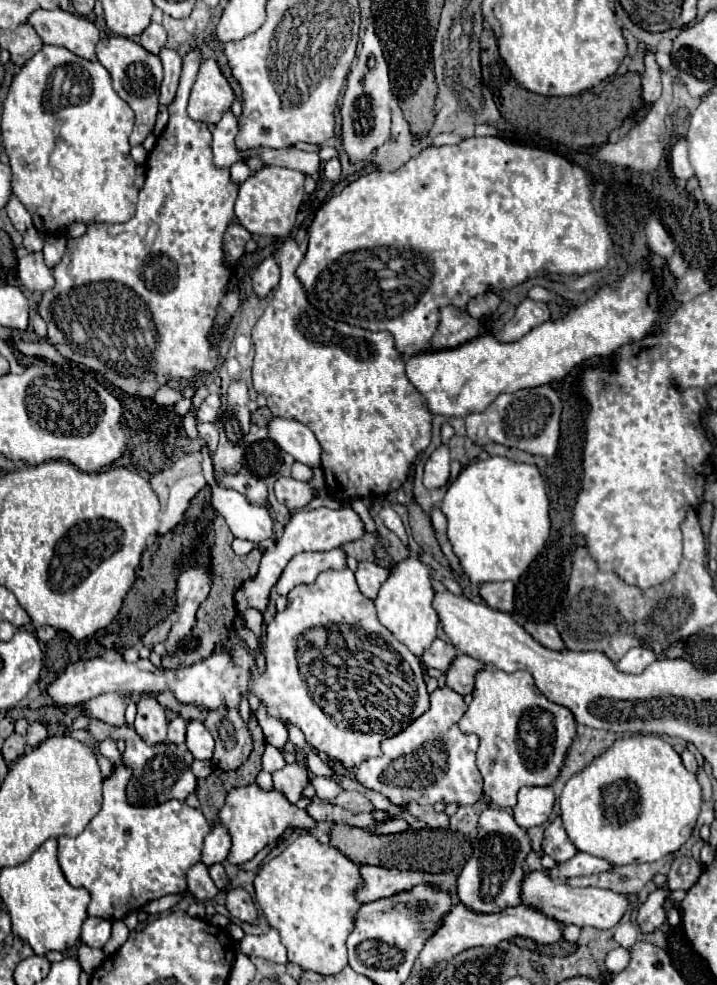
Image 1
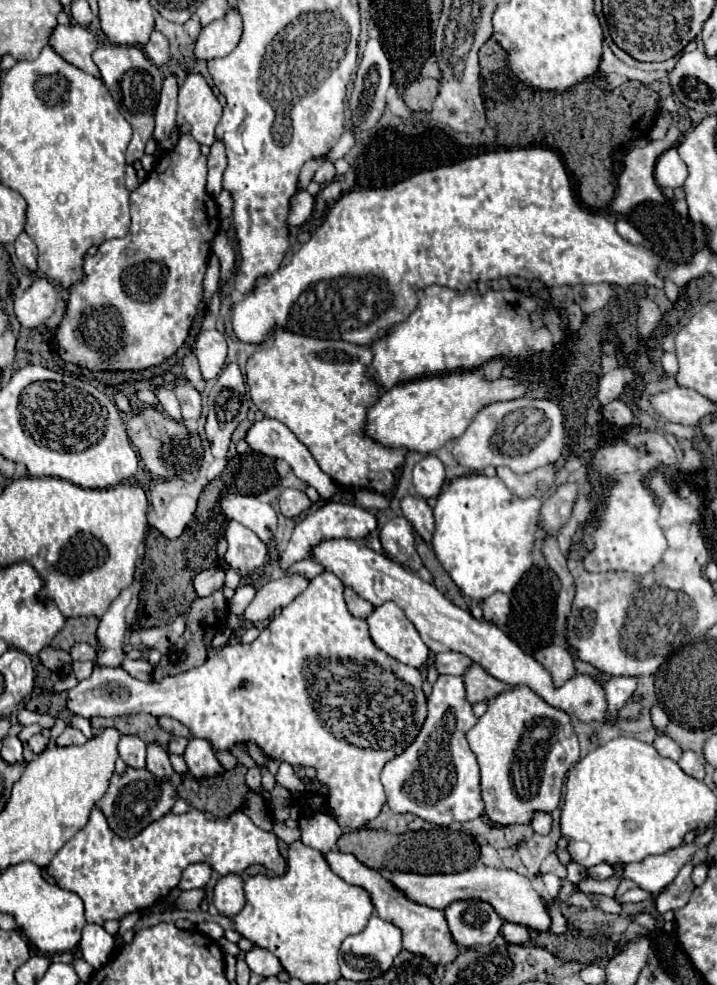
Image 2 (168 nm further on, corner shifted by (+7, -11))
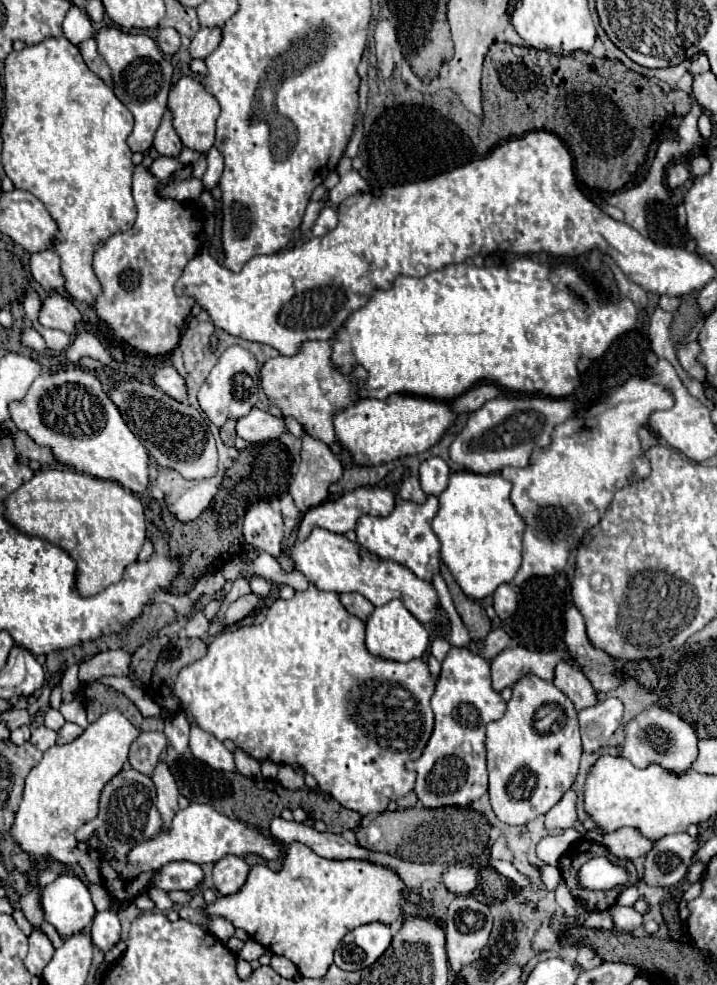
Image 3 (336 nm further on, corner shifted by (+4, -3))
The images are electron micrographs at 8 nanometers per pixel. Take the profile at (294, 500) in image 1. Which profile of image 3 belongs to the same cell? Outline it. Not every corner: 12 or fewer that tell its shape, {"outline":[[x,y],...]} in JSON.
{"outline":[[303,435],[303,463],[289,485],[305,513],[327,499],[343,467],[325,443]]}

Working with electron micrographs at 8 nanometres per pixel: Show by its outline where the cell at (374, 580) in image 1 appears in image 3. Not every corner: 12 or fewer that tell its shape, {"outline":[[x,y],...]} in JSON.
{"outline":[[343,593],[343,607],[367,619],[375,605],[359,593]]}

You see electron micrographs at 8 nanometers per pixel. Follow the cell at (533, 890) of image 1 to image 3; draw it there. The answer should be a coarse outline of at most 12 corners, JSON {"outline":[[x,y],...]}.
{"outline":[[451,865],[443,885],[453,895],[483,887],[481,867]]}

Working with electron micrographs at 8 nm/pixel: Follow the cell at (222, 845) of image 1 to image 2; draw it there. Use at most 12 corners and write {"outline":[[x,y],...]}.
{"outline":[[206,863],[182,871],[178,889],[198,889],[210,879]]}

